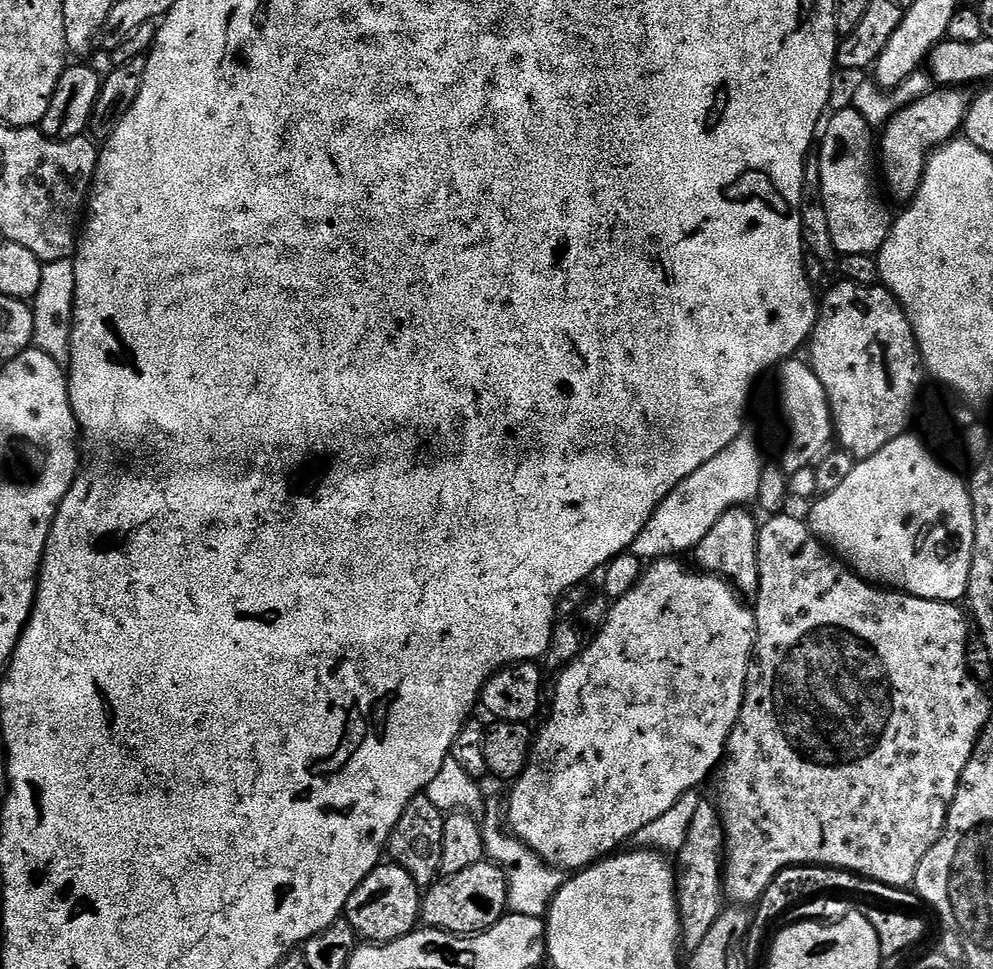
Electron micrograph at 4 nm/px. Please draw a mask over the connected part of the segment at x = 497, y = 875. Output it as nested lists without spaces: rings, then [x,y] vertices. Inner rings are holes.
[[[487,859],[462,870],[462,874],[437,880],[423,893],[420,901],[421,921],[429,929],[451,932],[454,936],[474,936],[478,932],[490,930],[509,912],[508,875]]]

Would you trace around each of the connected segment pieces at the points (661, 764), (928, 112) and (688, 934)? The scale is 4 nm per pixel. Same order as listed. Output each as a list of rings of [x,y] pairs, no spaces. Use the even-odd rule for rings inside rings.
[[[665,558],[663,560],[653,560],[645,567],[644,573],[641,574],[640,580],[629,590],[625,596],[619,597],[609,607],[608,617],[604,623],[600,625],[598,631],[589,640],[587,648],[578,654],[578,658],[571,660],[564,668],[559,669],[556,680],[556,689],[551,689],[550,704],[552,700],[552,716],[545,715],[543,717],[544,725],[541,726],[540,732],[535,733],[534,743],[532,746],[532,757],[528,760],[528,765],[524,767],[524,773],[511,785],[512,793],[508,796],[508,820],[506,816],[506,824],[512,835],[516,836],[526,846],[530,846],[530,850],[534,850],[534,854],[542,857],[547,864],[551,864],[553,868],[561,870],[579,870],[588,868],[595,864],[598,860],[603,860],[615,853],[617,850],[623,849],[627,840],[631,841],[638,834],[638,830],[642,830],[642,826],[650,826],[650,822],[654,822],[657,818],[662,818],[662,814],[666,814],[666,810],[670,810],[670,806],[674,806],[674,802],[678,802],[678,798],[682,798],[682,794],[699,789],[700,783],[707,778],[708,775],[717,771],[718,765],[723,761],[728,747],[728,739],[732,733],[732,728],[736,725],[736,720],[740,716],[740,711],[744,705],[744,687],[746,686],[746,678],[748,677],[748,667],[752,661],[752,647],[756,645],[756,618],[751,607],[744,608],[745,601],[730,587],[727,579],[721,578],[715,574],[705,574],[700,570],[687,568],[681,561],[676,558]]]
[[[956,86],[930,90],[926,95],[916,97],[912,103],[905,104],[883,125],[884,137],[878,140],[878,156],[882,161],[883,179],[884,176],[888,179],[888,188],[894,199],[911,201],[920,189],[920,177],[924,175],[928,157],[963,129],[970,103],[970,96],[964,92],[967,91]]]
[[[701,802],[686,834],[682,850],[675,853],[676,904],[680,907],[682,944],[685,949],[697,948],[718,922],[726,907],[724,894],[724,827],[715,803]]]

